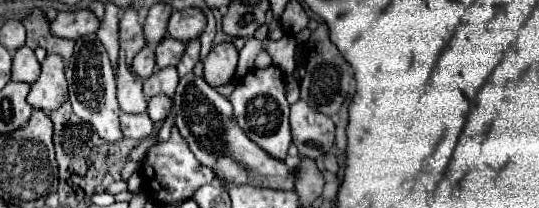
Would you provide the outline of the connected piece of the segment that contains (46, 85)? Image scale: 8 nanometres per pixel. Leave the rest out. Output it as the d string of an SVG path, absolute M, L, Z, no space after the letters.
M47 54L45 62L41 64L41 76L31 86L27 102L43 112L57 110L67 100L67 80L65 80L65 66L61 56Z

